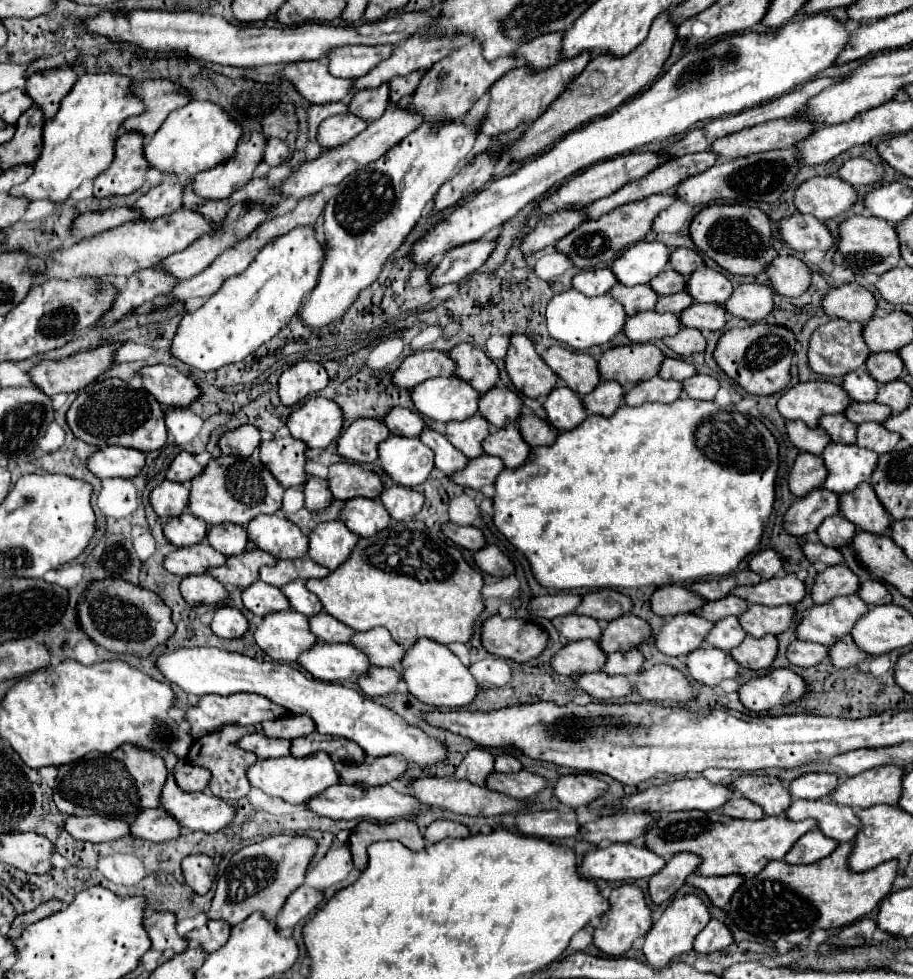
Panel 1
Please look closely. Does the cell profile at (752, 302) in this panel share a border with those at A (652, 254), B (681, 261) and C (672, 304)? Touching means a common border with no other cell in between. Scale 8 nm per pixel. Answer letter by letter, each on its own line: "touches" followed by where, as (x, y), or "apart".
A: apart
B: apart
C: apart

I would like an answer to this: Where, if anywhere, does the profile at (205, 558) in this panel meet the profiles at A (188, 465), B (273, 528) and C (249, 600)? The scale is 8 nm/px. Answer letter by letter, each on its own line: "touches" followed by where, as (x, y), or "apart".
A: apart
B: apart
C: apart

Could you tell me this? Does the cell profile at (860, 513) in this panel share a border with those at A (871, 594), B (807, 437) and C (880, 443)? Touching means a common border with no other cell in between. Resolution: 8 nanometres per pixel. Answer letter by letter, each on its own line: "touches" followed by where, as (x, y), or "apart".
A: apart
B: apart
C: apart

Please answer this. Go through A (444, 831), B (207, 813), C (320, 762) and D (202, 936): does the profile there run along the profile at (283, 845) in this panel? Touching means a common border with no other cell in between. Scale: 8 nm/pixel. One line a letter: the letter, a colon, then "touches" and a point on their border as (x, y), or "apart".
A: apart
B: apart
C: apart
D: touches (221, 920)

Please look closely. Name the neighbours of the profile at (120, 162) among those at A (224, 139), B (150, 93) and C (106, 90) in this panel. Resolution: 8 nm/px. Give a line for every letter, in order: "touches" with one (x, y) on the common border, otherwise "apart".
A: touches (144, 154)
B: touches (135, 131)
C: touches (113, 155)

